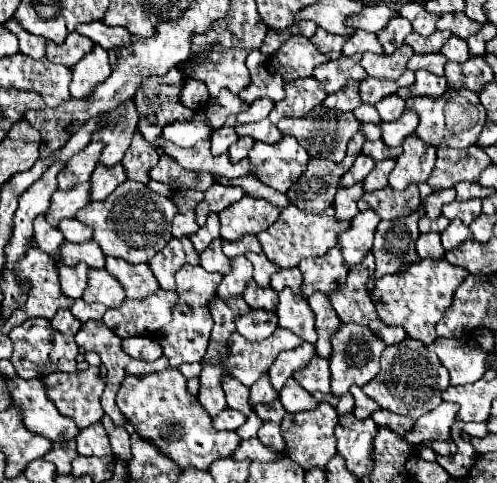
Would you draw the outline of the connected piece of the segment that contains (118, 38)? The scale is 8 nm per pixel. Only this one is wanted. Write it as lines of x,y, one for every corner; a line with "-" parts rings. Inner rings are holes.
92,21
88,25
78,25
76,33
92,39
94,43
102,45
104,49
112,49
116,45
128,45
128,41
132,37
126,29
120,29
120,27
112,29
112,27
102,25
102,21

